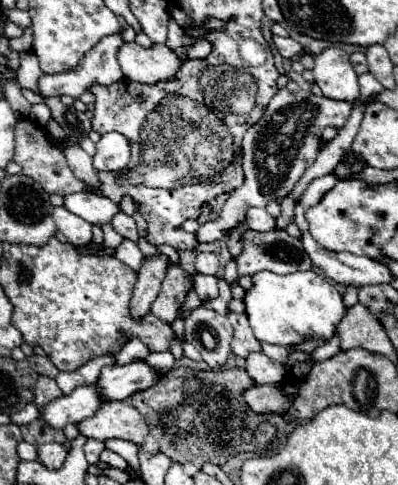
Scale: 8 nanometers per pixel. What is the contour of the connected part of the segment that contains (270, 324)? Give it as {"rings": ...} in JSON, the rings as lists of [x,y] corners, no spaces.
{"rings":[[[271,271],[255,273],[253,285],[245,293],[243,301],[255,337],[259,341],[283,347],[291,347],[313,337],[329,339],[345,315],[343,295],[333,283],[315,271],[297,271],[289,275],[277,275]]]}

